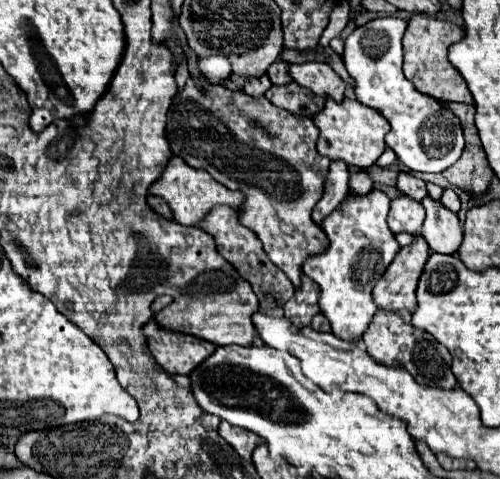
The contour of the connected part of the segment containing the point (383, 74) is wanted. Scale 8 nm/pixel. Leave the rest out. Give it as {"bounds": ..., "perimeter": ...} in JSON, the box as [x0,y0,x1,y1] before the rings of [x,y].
{"bounds":[344,18,464,172],"perimeter":[[[376,18],[374,28],[358,26],[348,38],[344,46],[344,64],[350,76],[356,80],[354,94],[358,102],[380,110],[390,120],[391,130],[386,134],[386,144],[396,152],[396,156],[410,168],[418,172],[442,172],[452,166],[464,150],[464,136],[458,118],[440,106],[436,98],[420,94],[410,80],[402,74],[402,36],[406,30],[406,22],[402,18]]]}

